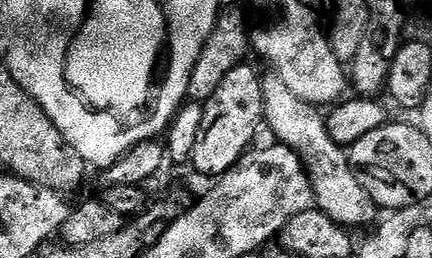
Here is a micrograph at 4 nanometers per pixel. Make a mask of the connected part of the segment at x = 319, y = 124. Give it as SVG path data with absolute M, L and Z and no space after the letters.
M280 83L266 84L264 124L274 133L276 140L301 156L309 175L309 185L313 188L316 208L325 213L336 225L354 231L365 225L373 217L374 206L365 202L365 193L357 182L358 174L349 164L346 150L336 145L333 134L329 132L326 118L320 117L318 106L308 105L303 99L291 95Z

